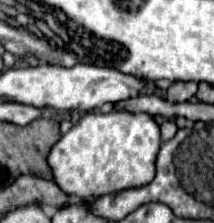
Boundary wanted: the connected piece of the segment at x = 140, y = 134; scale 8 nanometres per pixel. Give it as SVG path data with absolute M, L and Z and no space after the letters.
M113 111L113 113L85 113L77 125L73 125L51 149L49 167L53 169L55 183L73 199L99 199L107 193L143 187L151 183L155 177L155 159L161 147L159 125L147 113L129 113L129 111Z

